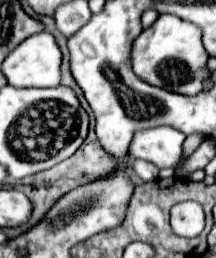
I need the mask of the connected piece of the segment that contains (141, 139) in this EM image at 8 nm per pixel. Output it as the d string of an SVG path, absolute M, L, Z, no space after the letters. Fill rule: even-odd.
M155 126L147 130L137 130L131 140L131 156L153 162L159 168L173 168L183 150L185 134L171 126Z

